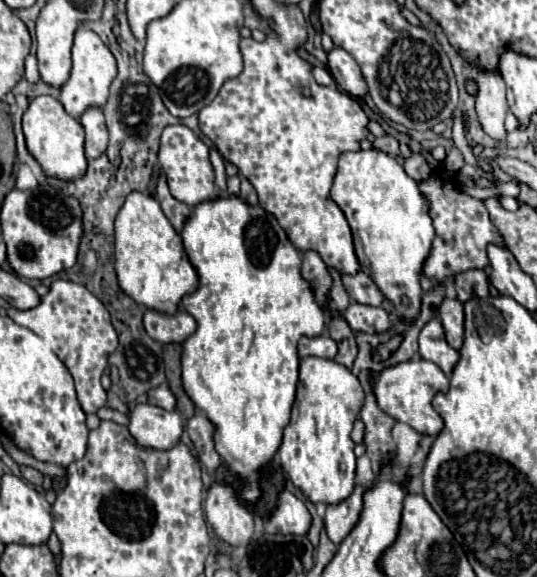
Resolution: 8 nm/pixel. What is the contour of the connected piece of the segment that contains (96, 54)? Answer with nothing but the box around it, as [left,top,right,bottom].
[60,28,116,118]

